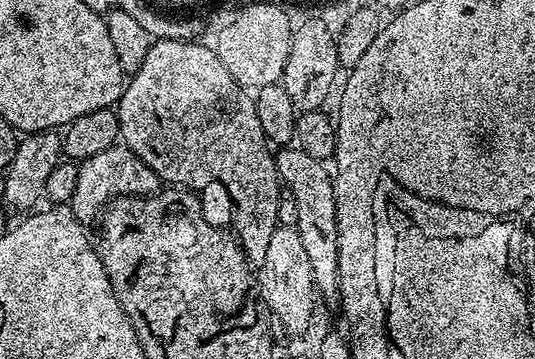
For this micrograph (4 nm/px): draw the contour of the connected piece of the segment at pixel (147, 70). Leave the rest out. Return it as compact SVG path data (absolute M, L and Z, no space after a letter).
M196 39L190 41L153 40L150 51L147 53L146 59L142 62L142 67L138 67L138 71L127 78L124 93L120 96L118 102L120 137L122 138L123 144L127 148L132 149L134 155L138 155L138 159L142 159L142 163L146 163L146 167L150 167L156 172L161 182L167 183L169 186L196 187L192 185L198 184L199 181L217 181L228 192L228 197L232 200L233 207L236 208L236 218L232 221L233 226L231 225L231 228L234 230L234 236L243 247L244 254L249 263L254 267L259 267L265 258L270 235L280 225L278 207L280 206L282 182L280 176L276 173L276 159L273 150L270 148L270 142L265 137L261 124L258 123L258 114L255 111L253 94L245 89L243 85L239 85L234 79L234 75L230 75L230 71L226 71L226 67L222 67L222 59L218 59L215 48L211 44L199 45L198 42L199 40Z

